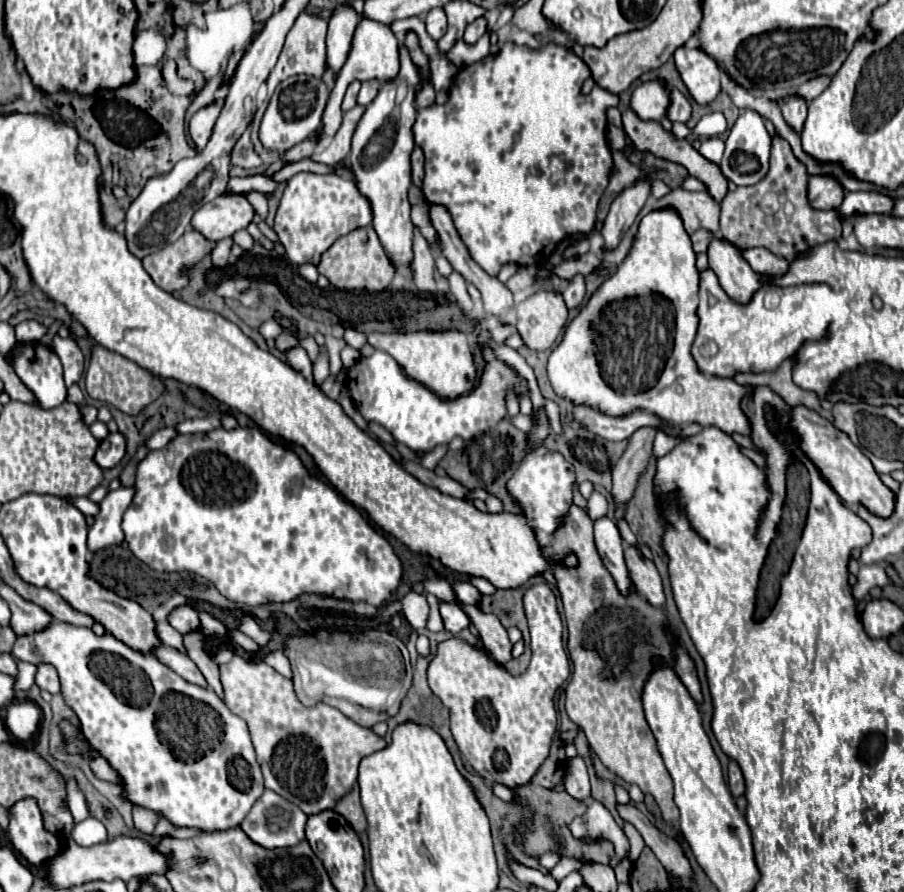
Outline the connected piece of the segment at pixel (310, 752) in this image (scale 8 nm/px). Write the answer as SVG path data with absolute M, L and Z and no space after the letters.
M234 655L220 667L220 681L226 707L248 723L266 789L292 801L306 815L332 809L356 783L360 761L386 747L372 729L360 727L326 703L304 707L294 693L294 683L264 661L248 663Z

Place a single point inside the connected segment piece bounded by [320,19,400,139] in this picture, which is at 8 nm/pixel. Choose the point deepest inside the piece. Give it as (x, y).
(375, 54)

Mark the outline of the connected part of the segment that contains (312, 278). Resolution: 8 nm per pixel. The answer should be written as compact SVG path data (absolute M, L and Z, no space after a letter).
M305 263L304 265L299 266L298 272L309 283L316 284L319 277L316 266L310 263Z

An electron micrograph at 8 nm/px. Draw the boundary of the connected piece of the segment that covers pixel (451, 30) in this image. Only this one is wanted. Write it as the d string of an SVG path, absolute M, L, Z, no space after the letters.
M450 1L444 5L444 11L448 15L448 29L446 29L446 35L438 39L438 51L446 55L452 49L452 45L458 39L462 39L466 25L472 23L478 15L484 15L486 9L468 1Z

